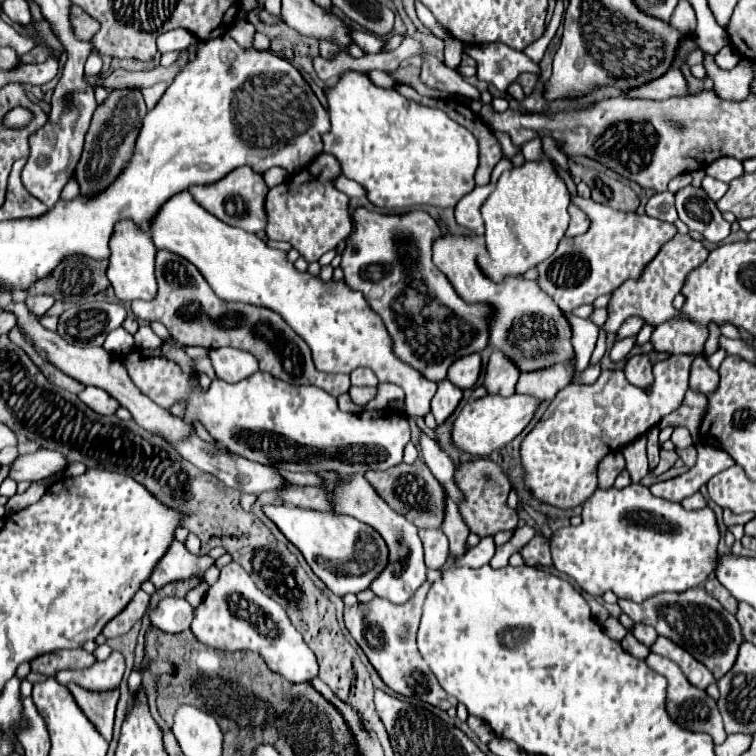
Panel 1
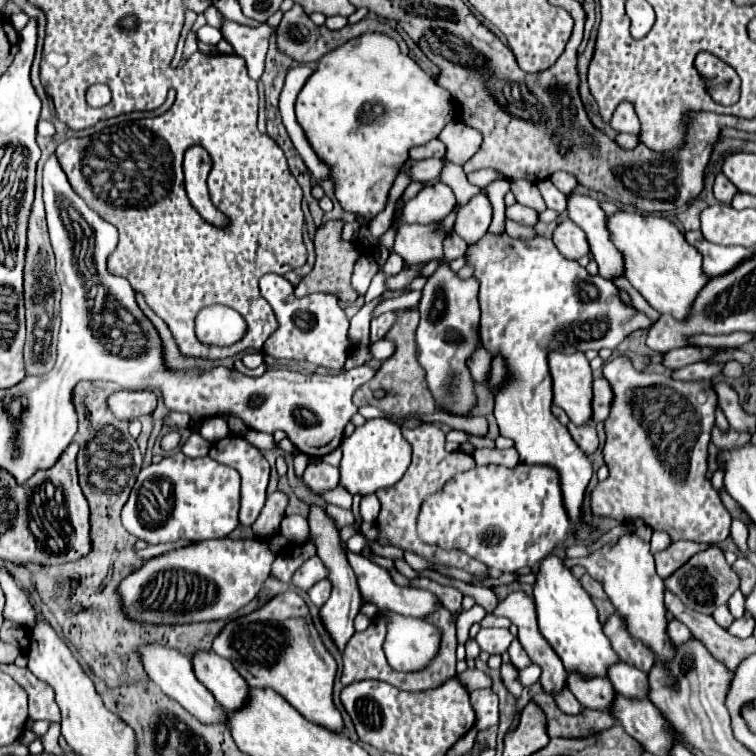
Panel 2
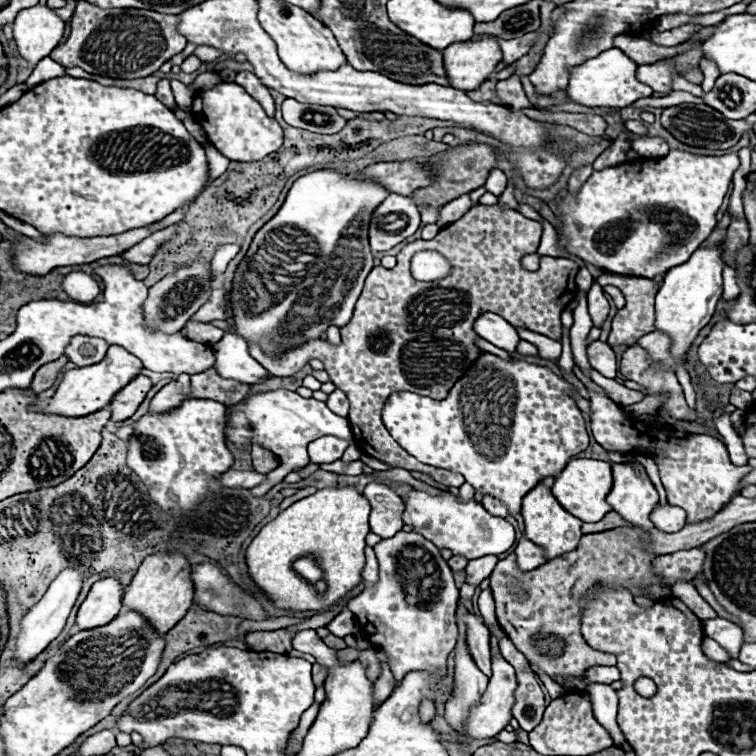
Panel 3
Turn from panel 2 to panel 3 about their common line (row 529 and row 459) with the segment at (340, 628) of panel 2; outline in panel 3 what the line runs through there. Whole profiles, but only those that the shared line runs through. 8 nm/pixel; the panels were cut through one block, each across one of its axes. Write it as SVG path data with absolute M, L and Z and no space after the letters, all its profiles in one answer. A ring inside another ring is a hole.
M334 436L316 438L314 442L308 444L310 462L314 462L314 464L330 464L334 460L340 460L344 450L350 444L352 444L350 440L342 440L342 438L334 438Z

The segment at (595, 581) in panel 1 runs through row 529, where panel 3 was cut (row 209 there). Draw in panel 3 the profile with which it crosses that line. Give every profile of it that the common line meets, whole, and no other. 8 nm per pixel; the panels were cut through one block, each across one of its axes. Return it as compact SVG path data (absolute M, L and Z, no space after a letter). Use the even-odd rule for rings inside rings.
M670 150L668 156L662 156L658 160L636 158L614 168L592 172L592 176L580 188L578 198L572 198L568 194L562 200L562 212L556 214L558 222L562 224L562 230L558 232L560 242L570 254L598 266L604 272L640 278L666 274L672 266L686 262L686 258L690 258L690 254L694 254L694 250L698 250L698 246L714 230L716 212L738 166L738 152L724 156L698 156L682 150Z

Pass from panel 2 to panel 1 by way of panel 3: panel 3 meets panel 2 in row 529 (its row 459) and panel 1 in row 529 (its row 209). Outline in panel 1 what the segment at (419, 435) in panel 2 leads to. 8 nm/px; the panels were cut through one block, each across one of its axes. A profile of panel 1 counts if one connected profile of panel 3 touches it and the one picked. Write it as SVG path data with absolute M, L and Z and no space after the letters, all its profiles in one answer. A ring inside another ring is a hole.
M482 458L482 460L462 464L456 470L456 484L460 486L460 490L466 496L466 502L460 506L460 512L472 532L476 532L478 536L488 536L488 534L494 536L498 530L514 530L516 528L516 524L518 524L516 510L510 510L506 506L510 482L508 482L506 474L494 462L490 462L488 458Z

